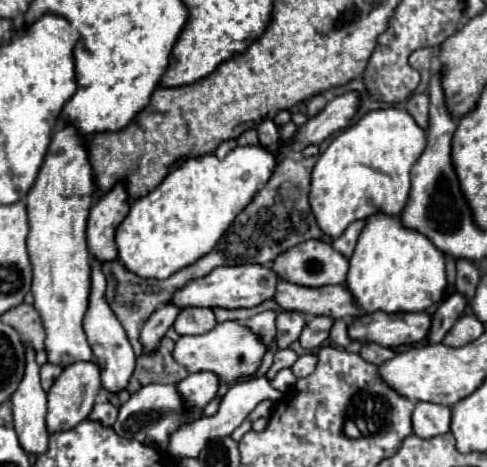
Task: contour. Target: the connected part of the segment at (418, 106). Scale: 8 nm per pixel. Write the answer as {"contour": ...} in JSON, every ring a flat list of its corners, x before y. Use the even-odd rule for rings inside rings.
{"contour":[[414,93,406,103,406,111,414,117,414,121,422,129,428,127,428,105,430,105,430,101,428,101,428,95,424,95,424,93]]}

